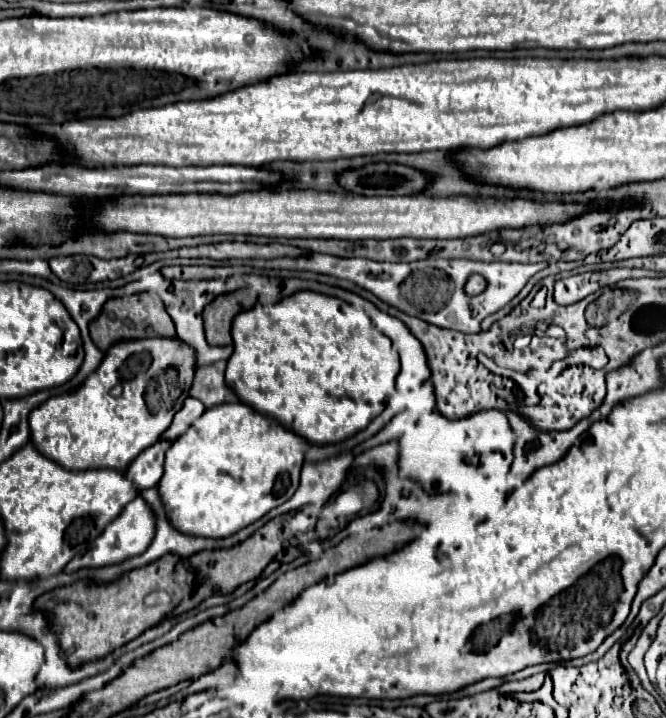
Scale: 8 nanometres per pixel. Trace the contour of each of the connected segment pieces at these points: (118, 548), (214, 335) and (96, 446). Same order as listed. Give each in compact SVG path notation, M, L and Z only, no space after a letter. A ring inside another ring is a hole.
M137 496L133 502L129 502L125 506L125 510L107 526L107 530L103 530L103 534L91 544L91 548L83 554L83 556L75 556L67 566L65 572L73 572L79 570L83 566L87 568L99 568L99 566L107 566L107 564L117 564L123 562L131 556L141 554L143 550L147 550L147 546L151 544L151 538L155 536L155 512L151 510L151 506L147 506L147 502L143 502L141 496Z
M241 288L231 294L221 294L203 310L205 336L211 346L229 346L231 340L231 322L233 318L253 308L257 302L257 292L251 288Z
M143 338L143 340L121 340L121 342L115 342L103 356L99 368L95 372L91 372L83 384L75 390L75 392L69 392L69 394L61 394L61 396L53 396L49 398L47 402L43 402L39 408L35 408L31 414L29 414L29 426L31 426L31 442L37 446L39 452L43 452L47 458L59 462L63 468L67 470L87 470L87 468L115 468L115 470L125 470L139 452L143 452L147 446L153 446L161 436L163 432L169 428L173 416L181 410L183 406L183 400L189 396L189 388L193 384L193 376L195 376L195 352L191 350L191 346L187 346L185 342L179 342L179 338ZM141 352L145 356L153 356L153 358L159 358L159 356L167 356L171 360L181 360L181 362L141 362Z

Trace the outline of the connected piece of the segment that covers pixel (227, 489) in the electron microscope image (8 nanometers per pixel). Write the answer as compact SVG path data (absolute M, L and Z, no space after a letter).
M225 402L205 410L205 414L197 418L165 454L165 474L159 480L159 492L171 524L191 536L225 538L235 534L295 494L305 450L305 438L243 402Z

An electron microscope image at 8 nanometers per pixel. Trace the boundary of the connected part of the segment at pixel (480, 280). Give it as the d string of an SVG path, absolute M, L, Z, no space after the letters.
M473 274L469 280L467 280L467 284L465 284L465 292L469 294L469 296L475 296L475 294L481 294L483 290L485 290L485 286L487 286L487 280L479 274Z

